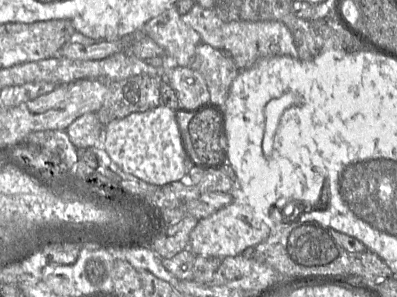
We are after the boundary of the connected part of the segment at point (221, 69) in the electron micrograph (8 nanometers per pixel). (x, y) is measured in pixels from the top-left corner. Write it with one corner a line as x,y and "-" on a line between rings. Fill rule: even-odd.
200,43
190,67
204,77
210,93
211,105
221,108
224,114
224,105
230,87
240,71
234,60
221,50

